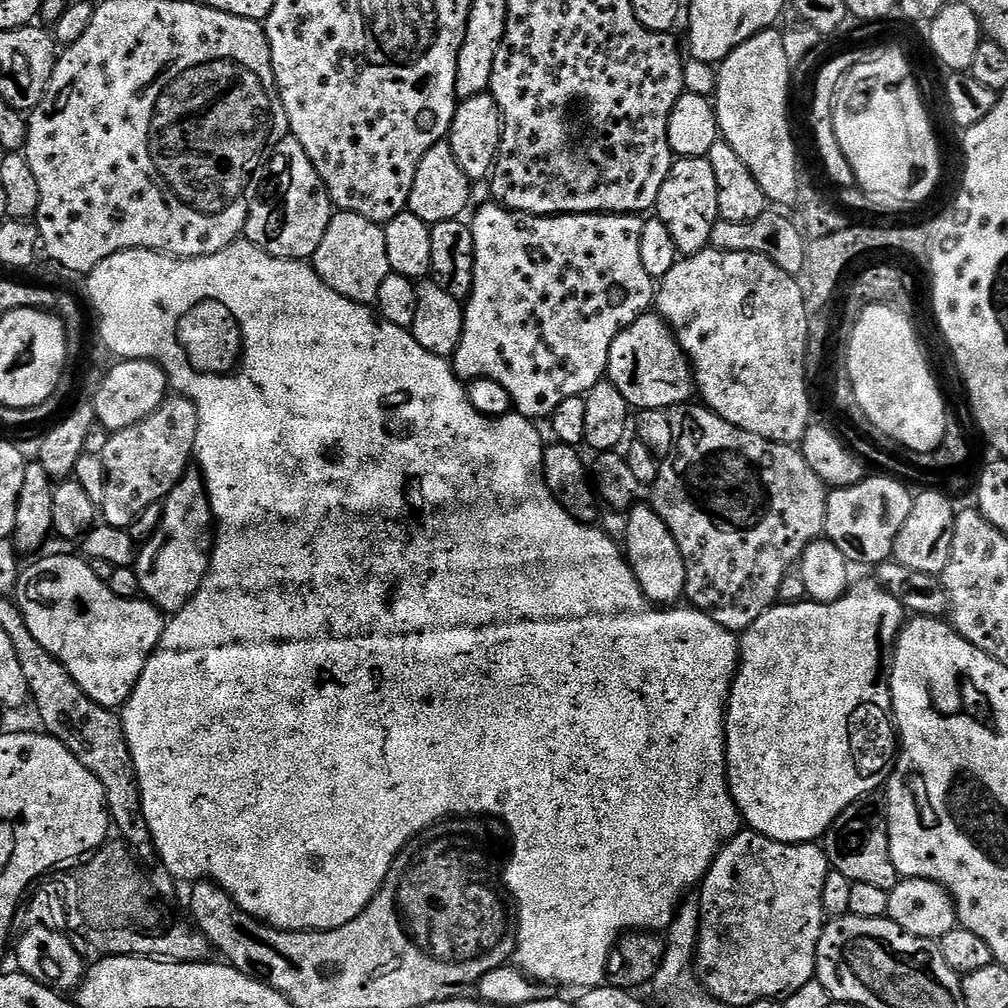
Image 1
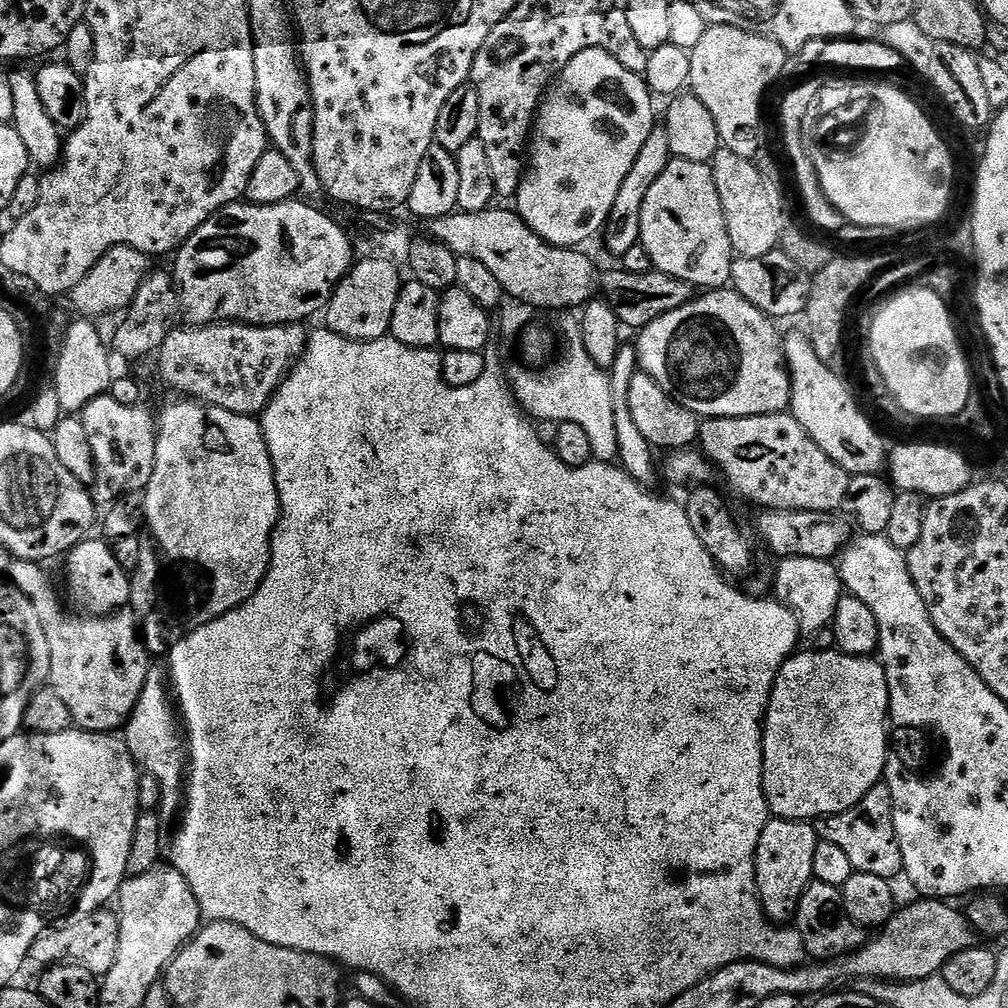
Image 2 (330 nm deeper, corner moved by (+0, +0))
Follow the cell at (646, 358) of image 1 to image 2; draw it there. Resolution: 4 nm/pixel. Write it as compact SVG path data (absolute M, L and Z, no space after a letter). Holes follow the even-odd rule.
M725 286L719 290L708 290L697 295L689 304L682 306L678 310L670 310L670 314L662 314L662 318L654 318L645 328L639 329L640 341L635 341L637 358L639 360L639 371L645 372L670 398L674 398L686 410L690 410L694 415L701 418L715 418L718 416L729 416L738 418L739 416L769 416L775 412L788 412L792 403L792 378L788 375L788 366L784 356L784 341L781 333L776 333L776 328L770 317L761 308L755 308L749 302L747 295L731 292L731 287Z

